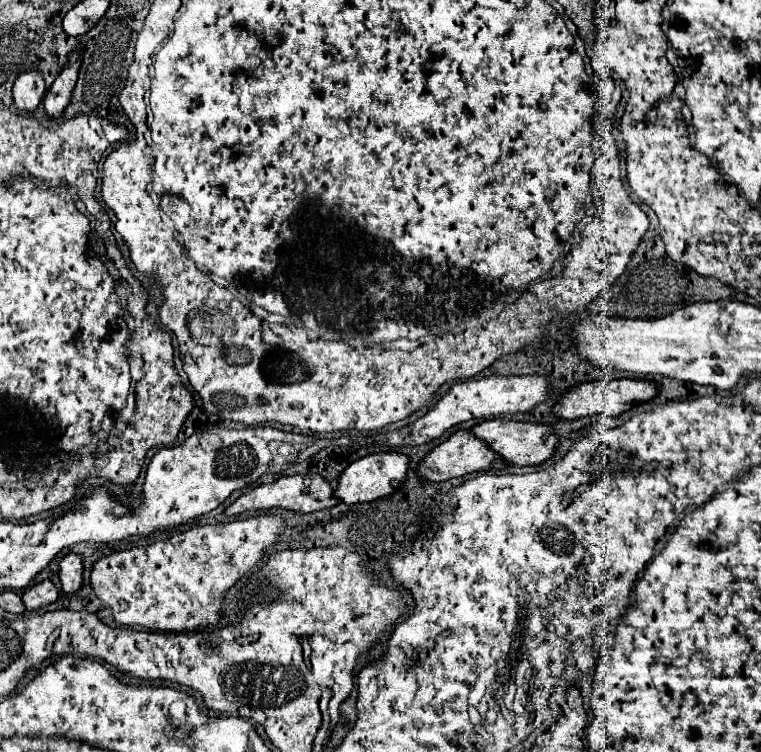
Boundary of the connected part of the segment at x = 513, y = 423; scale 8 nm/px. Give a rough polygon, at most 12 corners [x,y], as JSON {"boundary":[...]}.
{"boundary":[[486,420],[472,432],[516,466],[558,448],[550,424]]}

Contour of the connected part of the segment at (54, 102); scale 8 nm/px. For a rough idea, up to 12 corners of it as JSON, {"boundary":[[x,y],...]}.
{"boundary":[[70,54],[68,66],[46,92],[48,118],[62,116],[70,104],[80,54]]}

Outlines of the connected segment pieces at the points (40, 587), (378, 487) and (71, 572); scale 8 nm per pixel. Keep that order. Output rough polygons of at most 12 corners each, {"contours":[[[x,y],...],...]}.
{"contours":[[[50,580],[22,592],[26,610],[38,610],[58,598]],[[400,452],[368,454],[340,476],[346,504],[394,494],[408,476]],[[66,554],[60,562],[62,590],[82,586],[82,560]]]}

